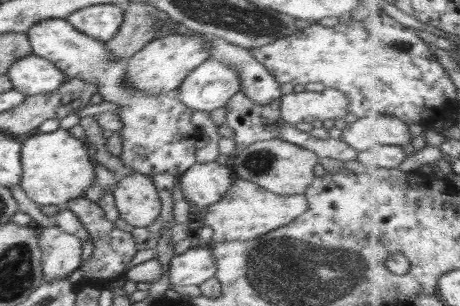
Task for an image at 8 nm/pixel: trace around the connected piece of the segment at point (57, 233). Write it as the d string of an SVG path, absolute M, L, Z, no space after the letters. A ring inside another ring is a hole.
M56 225L38 228L39 249L44 282L65 280L81 266L81 240Z

